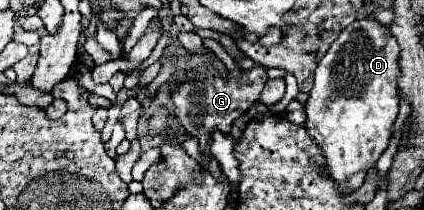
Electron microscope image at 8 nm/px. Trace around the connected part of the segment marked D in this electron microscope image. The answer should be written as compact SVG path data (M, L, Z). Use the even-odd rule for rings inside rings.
M359 17L349 27L345 27L333 41L325 57L315 69L315 85L305 103L307 111L307 131L321 145L327 159L327 171L345 193L359 189L365 179L367 169L371 169L379 155L387 149L391 139L391 127L399 113L399 45L391 31L381 25L375 17Z

